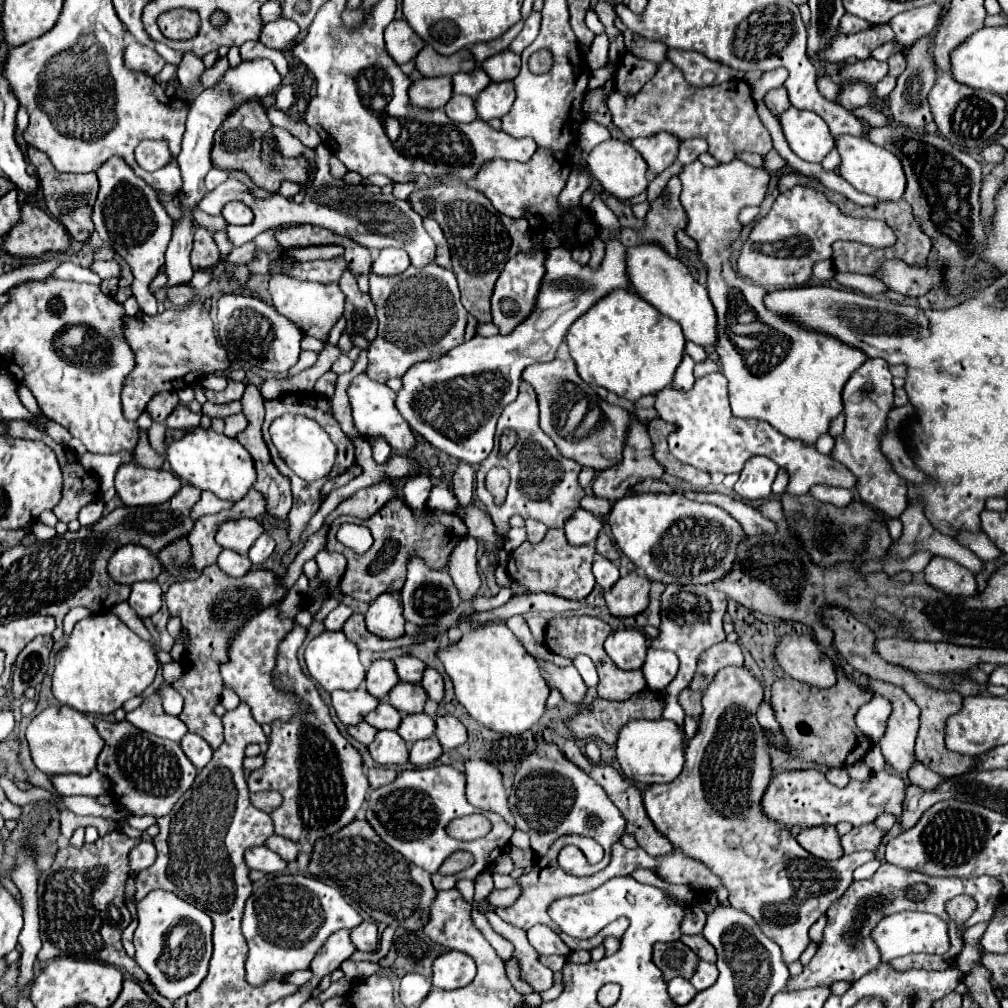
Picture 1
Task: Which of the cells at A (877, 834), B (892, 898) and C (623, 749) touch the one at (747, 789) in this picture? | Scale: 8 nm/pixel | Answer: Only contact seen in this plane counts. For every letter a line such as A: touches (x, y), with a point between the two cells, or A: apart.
A: touches (859, 850)
B: touches (840, 897)
C: touches (672, 779)

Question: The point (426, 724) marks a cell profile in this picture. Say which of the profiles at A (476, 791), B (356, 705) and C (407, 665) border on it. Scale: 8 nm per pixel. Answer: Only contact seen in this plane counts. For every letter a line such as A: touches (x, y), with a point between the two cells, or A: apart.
A: apart
B: apart
C: apart

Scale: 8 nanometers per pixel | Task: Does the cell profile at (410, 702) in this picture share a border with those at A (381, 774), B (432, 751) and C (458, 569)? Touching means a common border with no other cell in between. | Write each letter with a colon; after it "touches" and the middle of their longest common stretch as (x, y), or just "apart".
A: apart
B: apart
C: apart

